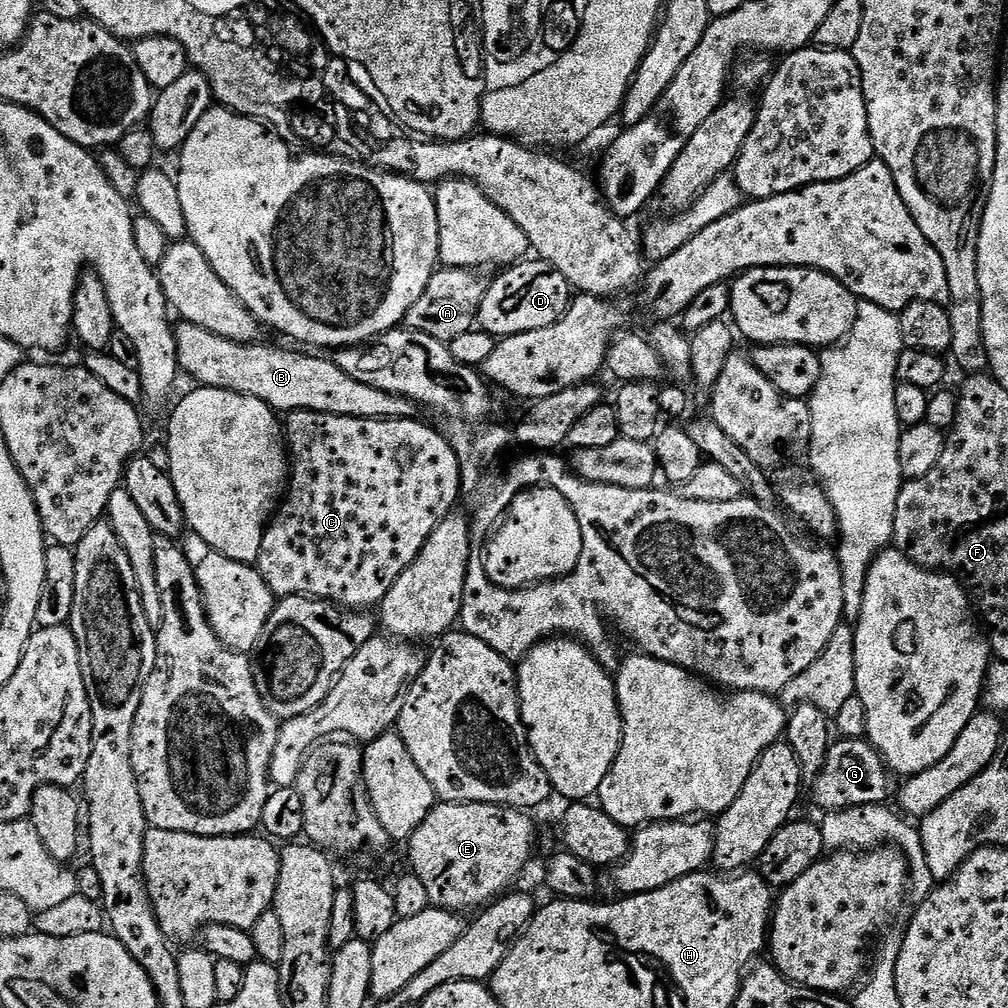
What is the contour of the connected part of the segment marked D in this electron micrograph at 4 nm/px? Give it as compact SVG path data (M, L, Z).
M525 258L511 266L505 267L504 272L497 280L493 279L486 290L486 298L482 298L480 307L480 319L478 328L481 332L489 332L497 338L522 334L530 330L542 330L546 326L554 326L566 314L574 299L574 289L570 282L566 282L565 276L550 262L539 258Z

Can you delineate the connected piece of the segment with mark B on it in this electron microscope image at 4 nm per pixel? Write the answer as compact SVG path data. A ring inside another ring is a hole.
M183 322L177 323L174 331L180 367L196 379L197 385L253 396L275 408L277 413L329 412L371 420L394 420L417 415L417 405L405 396L395 396L386 390L366 386L366 382L354 382L354 378L338 370L331 359L319 360L316 356L287 352L284 348L271 348L263 342L239 344Z

